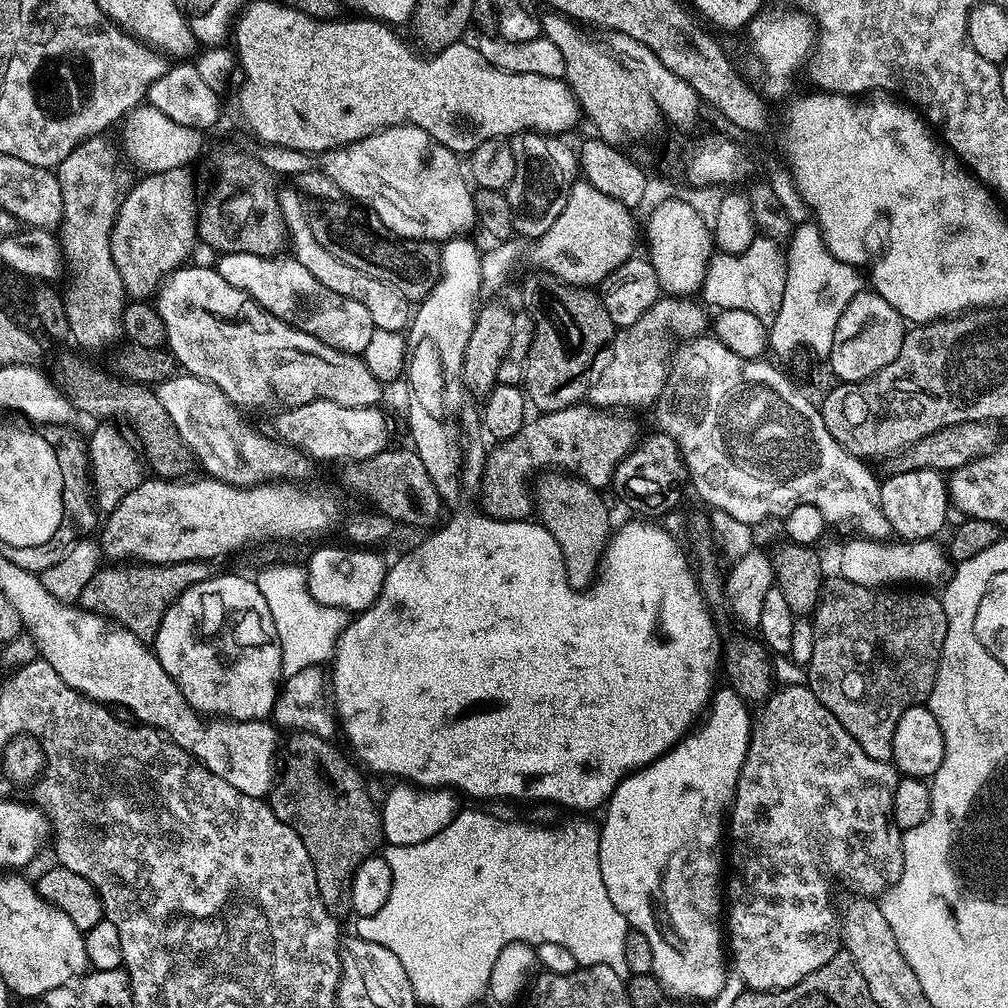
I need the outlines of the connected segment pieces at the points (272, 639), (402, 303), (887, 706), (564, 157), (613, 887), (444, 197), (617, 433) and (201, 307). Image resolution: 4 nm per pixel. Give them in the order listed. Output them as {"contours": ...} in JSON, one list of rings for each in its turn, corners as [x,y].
{"contours":[[[[213,574],[206,582],[198,582],[187,588],[166,610],[166,614],[156,631],[154,651],[158,662],[162,662],[162,670],[166,670],[166,674],[170,674],[170,678],[174,678],[178,690],[186,698],[186,702],[190,702],[190,706],[194,706],[197,712],[207,714],[212,718],[223,718],[225,720],[262,720],[273,715],[276,697],[282,687],[282,650],[278,642],[278,630],[274,630],[274,618],[270,618],[266,598],[262,598],[255,579],[248,577],[247,580],[244,576]]],[[[294,186],[284,188],[279,187],[276,191],[276,201],[279,204],[280,216],[284,222],[285,231],[292,252],[293,259],[302,263],[314,278],[328,290],[334,291],[343,297],[353,298],[354,302],[359,302],[370,313],[376,329],[388,330],[390,332],[401,333],[411,320],[412,306],[404,295],[395,290],[394,286],[386,286],[377,279],[370,278],[369,275],[362,274],[360,270],[355,270],[352,266],[339,262],[336,256],[322,249],[318,245],[318,240],[310,231],[309,223],[306,222],[304,212],[304,198],[300,190]]],[[[841,578],[825,579],[820,603],[811,617],[814,648],[806,665],[806,683],[822,706],[846,726],[854,742],[858,742],[870,758],[886,761],[891,761],[894,754],[894,730],[898,730],[898,718],[916,704],[924,704],[934,690],[948,629],[944,601],[939,595],[931,596],[933,593],[928,590],[892,591],[855,585]]],[[[518,132],[515,136],[511,137],[510,143],[514,150],[514,182],[510,182],[510,186],[506,190],[506,195],[513,212],[516,213],[514,218],[514,229],[521,237],[524,238],[539,238],[542,234],[546,234],[546,230],[550,230],[554,218],[558,218],[558,214],[562,214],[562,206],[566,206],[566,198],[570,198],[570,190],[576,185],[578,179],[578,156],[568,144],[563,144],[561,137],[556,134],[545,134],[543,132]]],[[[717,687],[713,691],[710,707],[707,709],[706,715],[689,731],[688,735],[682,737],[672,749],[659,756],[654,763],[646,765],[645,768],[638,768],[635,772],[629,772],[628,777],[612,791],[612,797],[609,798],[606,805],[608,813],[604,816],[604,824],[599,825],[602,882],[606,882],[610,902],[614,902],[614,906],[618,906],[618,910],[627,918],[629,925],[635,931],[646,934],[650,947],[654,950],[652,972],[656,979],[664,985],[669,993],[680,998],[687,998],[693,1002],[712,1000],[724,988],[726,936],[722,931],[722,913],[725,911],[726,904],[722,899],[722,884],[720,888],[720,839],[726,836],[726,813],[729,811],[732,801],[736,799],[738,774],[742,770],[742,762],[746,762],[746,750],[752,737],[752,722],[754,719],[753,713],[751,711],[748,713],[749,705],[744,699],[732,687],[723,687]]],[[[396,124],[392,128],[381,128],[358,142],[323,153],[322,160],[323,172],[337,183],[349,201],[375,212],[387,228],[405,240],[445,242],[475,223],[474,192],[462,171],[461,161],[460,164],[456,161],[459,160],[457,153],[430,138],[430,134],[418,126]]],[[[587,402],[571,404],[557,412],[546,412],[537,415],[537,420],[529,419],[514,434],[514,438],[497,443],[496,449],[491,449],[487,457],[482,481],[482,508],[493,520],[527,520],[534,512],[534,484],[532,475],[535,472],[543,473],[545,470],[559,470],[564,474],[571,474],[578,481],[589,484],[597,490],[611,485],[616,479],[618,466],[638,443],[636,428],[628,414],[621,414],[616,410],[597,408]]],[[[181,266],[175,272],[171,272],[165,276],[160,284],[158,291],[154,296],[154,307],[157,315],[160,316],[160,325],[164,327],[164,339],[166,347],[172,353],[177,365],[185,373],[204,379],[208,383],[213,383],[226,396],[229,404],[244,408],[268,408],[271,404],[280,404],[281,409],[297,408],[303,404],[309,404],[315,400],[325,400],[326,402],[338,402],[338,406],[354,406],[355,408],[374,408],[381,402],[380,391],[382,385],[378,378],[374,378],[374,374],[370,374],[370,370],[366,366],[366,362],[359,356],[342,350],[334,350],[334,346],[326,346],[326,342],[318,342],[318,338],[314,338],[310,334],[306,334],[302,330],[298,330],[294,326],[290,326],[286,322],[279,320],[274,314],[270,314],[258,302],[250,299],[242,290],[238,290],[234,286],[230,286],[230,282],[226,282],[226,278],[222,278],[215,270],[215,267],[208,268],[188,268],[189,266]]]]}

